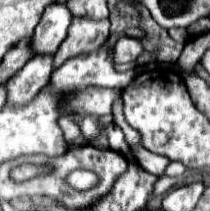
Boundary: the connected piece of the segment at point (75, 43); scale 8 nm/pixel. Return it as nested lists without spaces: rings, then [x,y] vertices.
[[[74,19],[62,47],[54,53],[54,69],[66,63],[72,57],[86,55],[96,51],[110,35],[110,21],[90,21],[90,19]]]

